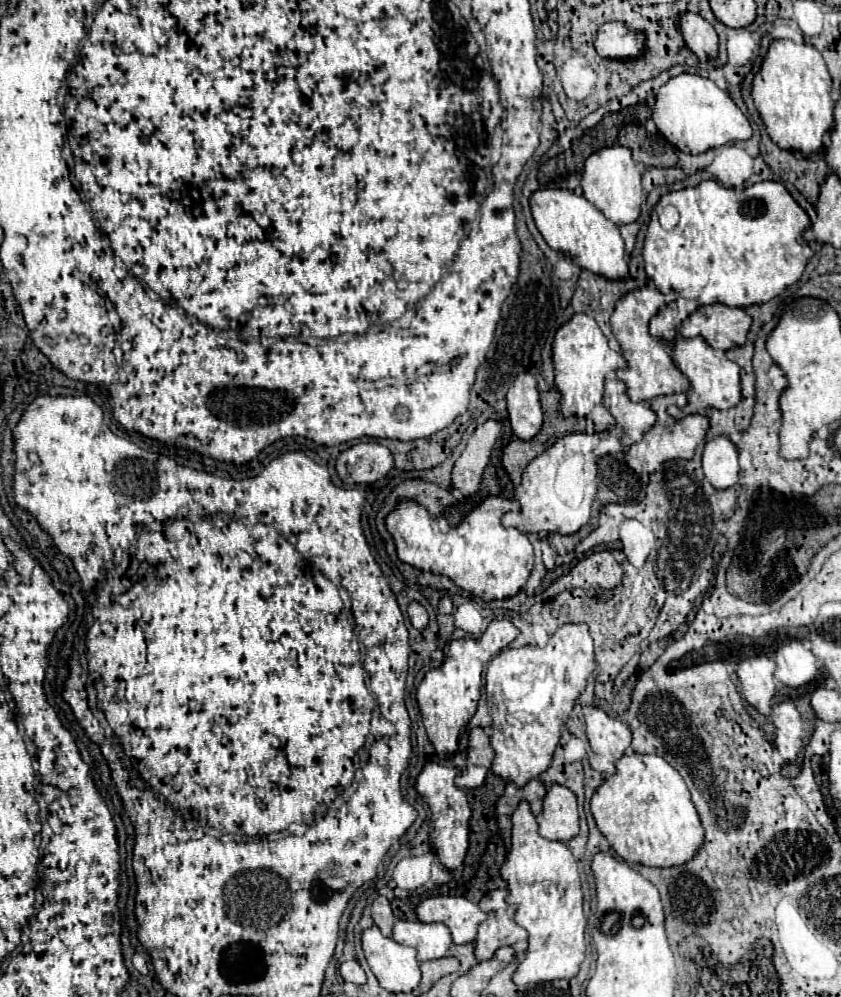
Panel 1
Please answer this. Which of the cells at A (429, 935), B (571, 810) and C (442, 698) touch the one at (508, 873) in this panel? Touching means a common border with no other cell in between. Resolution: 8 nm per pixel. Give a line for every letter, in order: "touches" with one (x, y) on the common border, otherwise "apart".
A: apart
B: touches (544, 836)
C: apart

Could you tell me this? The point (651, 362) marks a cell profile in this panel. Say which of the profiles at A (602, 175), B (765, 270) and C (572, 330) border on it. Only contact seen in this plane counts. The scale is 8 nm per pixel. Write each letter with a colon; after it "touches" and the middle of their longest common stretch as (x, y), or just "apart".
A: apart
B: touches (662, 292)
C: touches (625, 360)

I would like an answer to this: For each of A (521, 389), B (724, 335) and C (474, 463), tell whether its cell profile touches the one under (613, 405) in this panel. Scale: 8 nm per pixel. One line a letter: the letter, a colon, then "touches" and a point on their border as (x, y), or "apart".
A: apart
B: apart
C: apart

